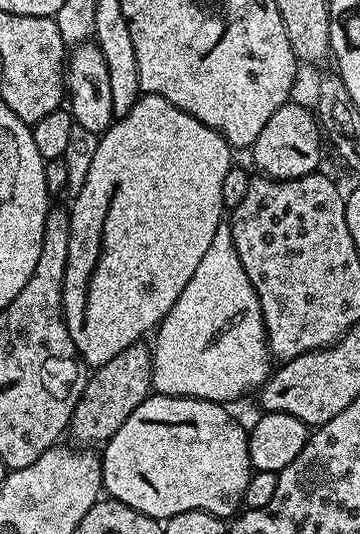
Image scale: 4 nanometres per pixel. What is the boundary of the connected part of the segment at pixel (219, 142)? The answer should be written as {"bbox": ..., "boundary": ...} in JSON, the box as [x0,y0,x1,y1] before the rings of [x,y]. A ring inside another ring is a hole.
{"bbox":[63,93,231,366],"boundary":[[[154,93],[138,97],[127,115],[116,118],[100,134],[82,190],[71,201],[71,243],[67,243],[67,271],[63,275],[67,331],[86,366],[115,359],[119,351],[142,340],[144,333],[152,334],[175,307],[175,299],[183,295],[183,287],[195,275],[211,238],[223,223],[223,178],[231,167],[229,153],[231,146],[219,131]]]}

